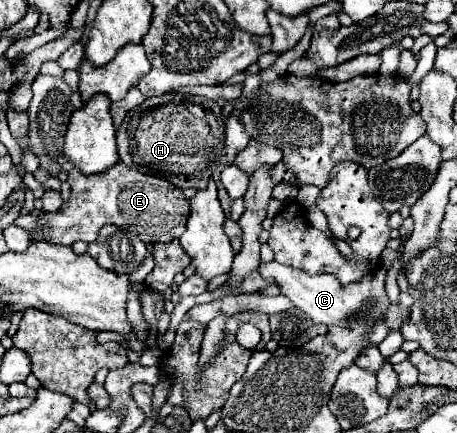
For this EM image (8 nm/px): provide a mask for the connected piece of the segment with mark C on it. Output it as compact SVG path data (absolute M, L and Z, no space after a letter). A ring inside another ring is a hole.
M277 261L261 263L259 273L263 279L273 279L273 283L281 289L281 295L285 295L297 309L307 313L313 323L323 323L323 325L345 325L345 319L351 315L369 315L375 319L381 319L385 313L387 323L391 329L399 329L403 321L407 321L409 313L401 305L391 305L387 295L385 295L385 269L375 271L373 275L361 279L359 283L349 283L341 285L339 279L331 273L319 273L319 275L309 275L303 269L295 269L289 265L281 265Z

